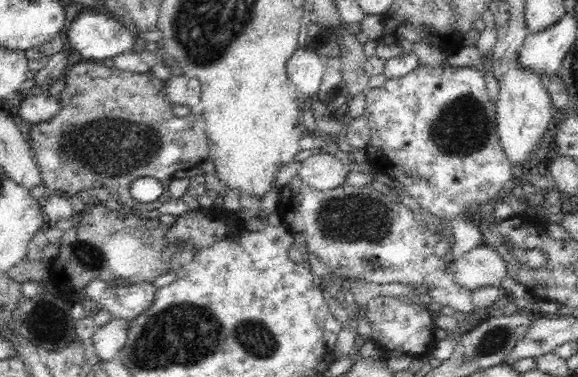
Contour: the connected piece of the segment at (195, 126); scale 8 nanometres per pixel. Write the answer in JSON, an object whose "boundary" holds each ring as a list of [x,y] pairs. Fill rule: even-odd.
{"boundary":[[[76,59],[65,72],[65,88],[60,92],[61,110],[51,119],[31,127],[31,147],[34,159],[41,169],[43,185],[49,191],[55,191],[67,197],[75,197],[80,191],[105,188],[111,197],[127,207],[127,211],[147,213],[149,209],[159,209],[162,203],[171,199],[169,186],[176,171],[197,168],[209,158],[206,122],[198,111],[186,117],[173,114],[170,99],[162,93],[165,81],[147,73],[131,73],[115,66],[107,67],[100,61]],[[155,177],[161,181],[163,192],[159,199],[151,203],[139,203],[133,199],[130,189],[135,179]]]}

